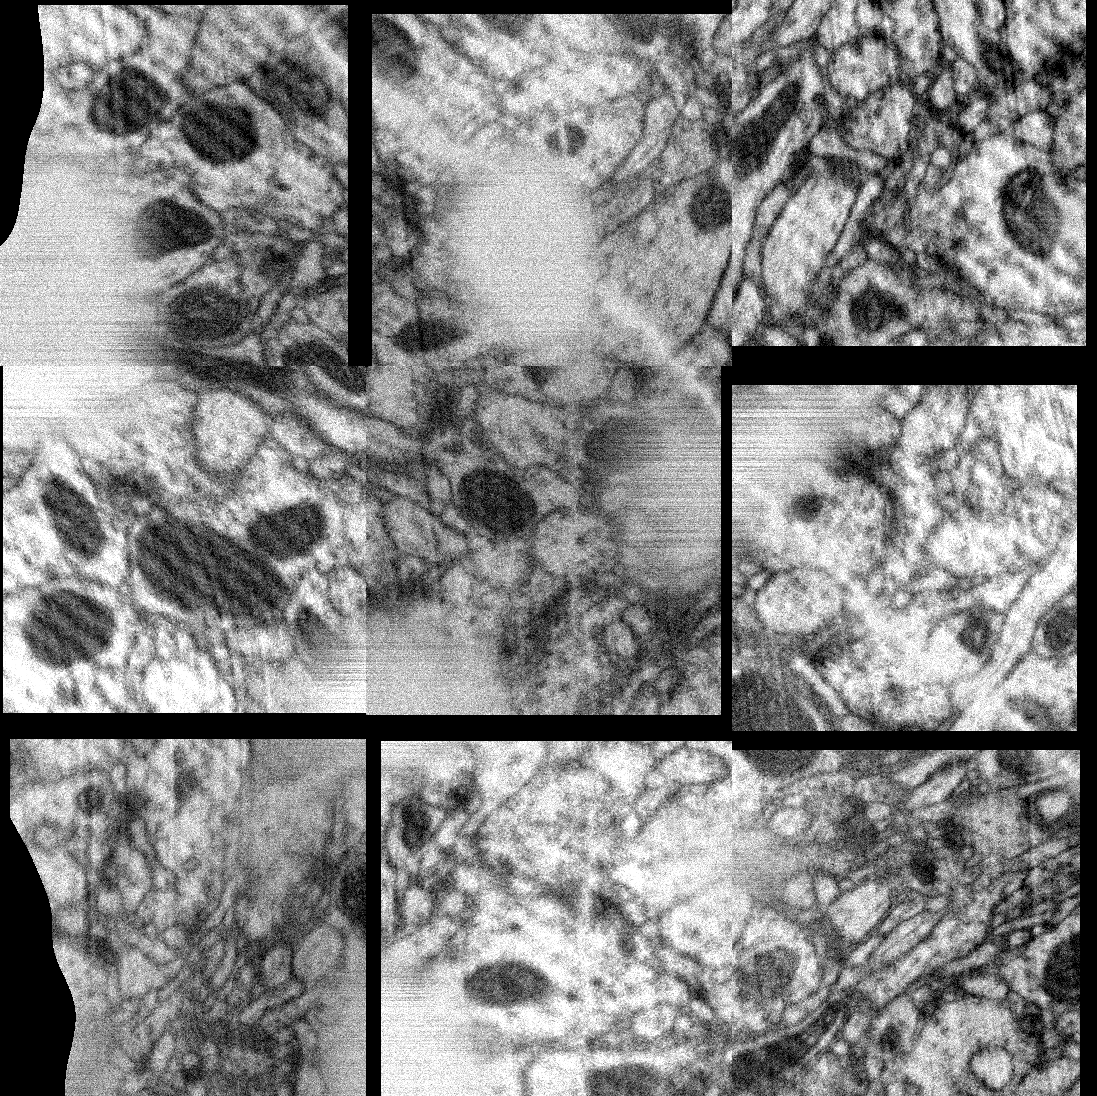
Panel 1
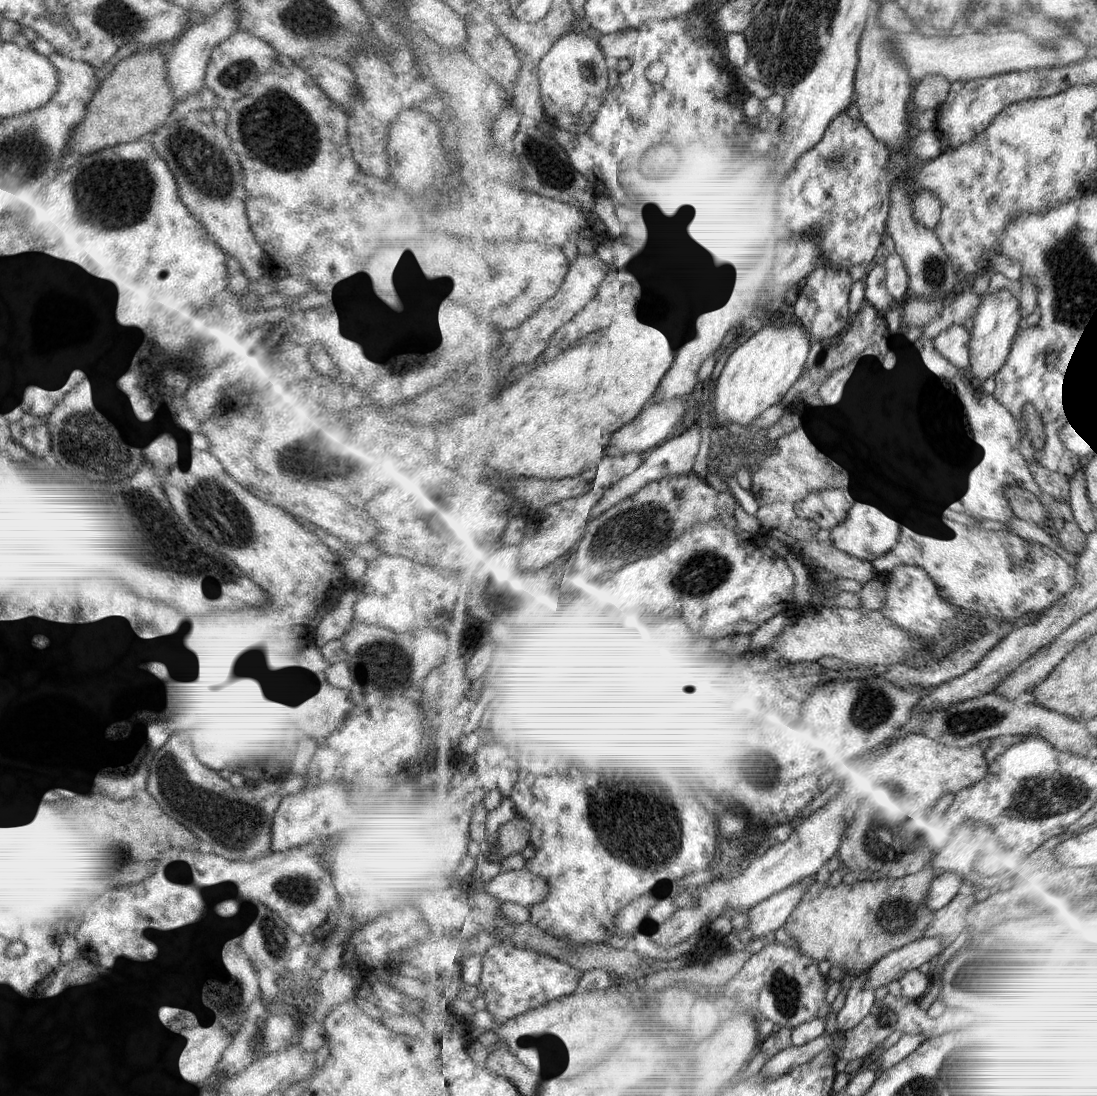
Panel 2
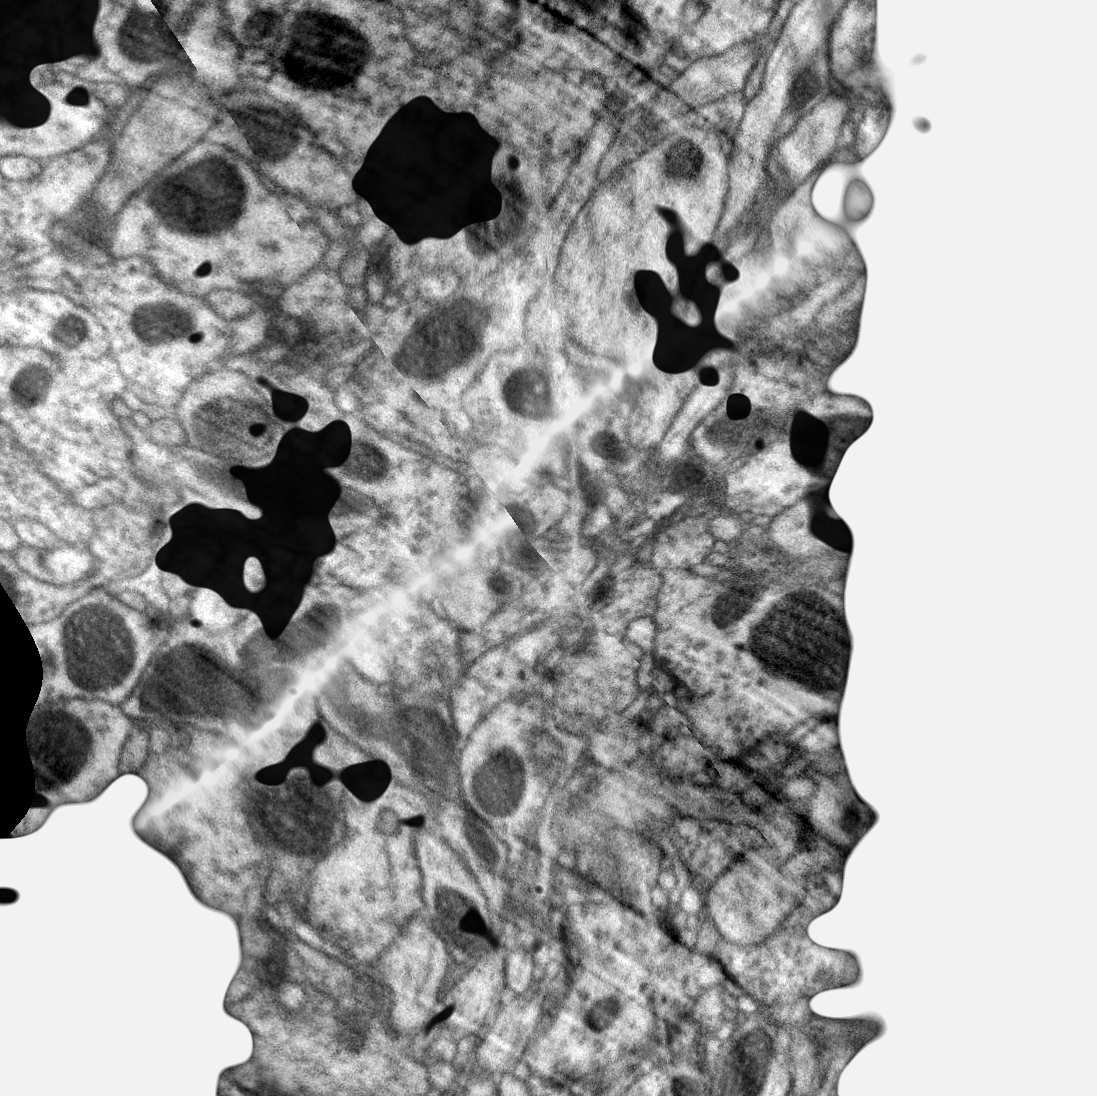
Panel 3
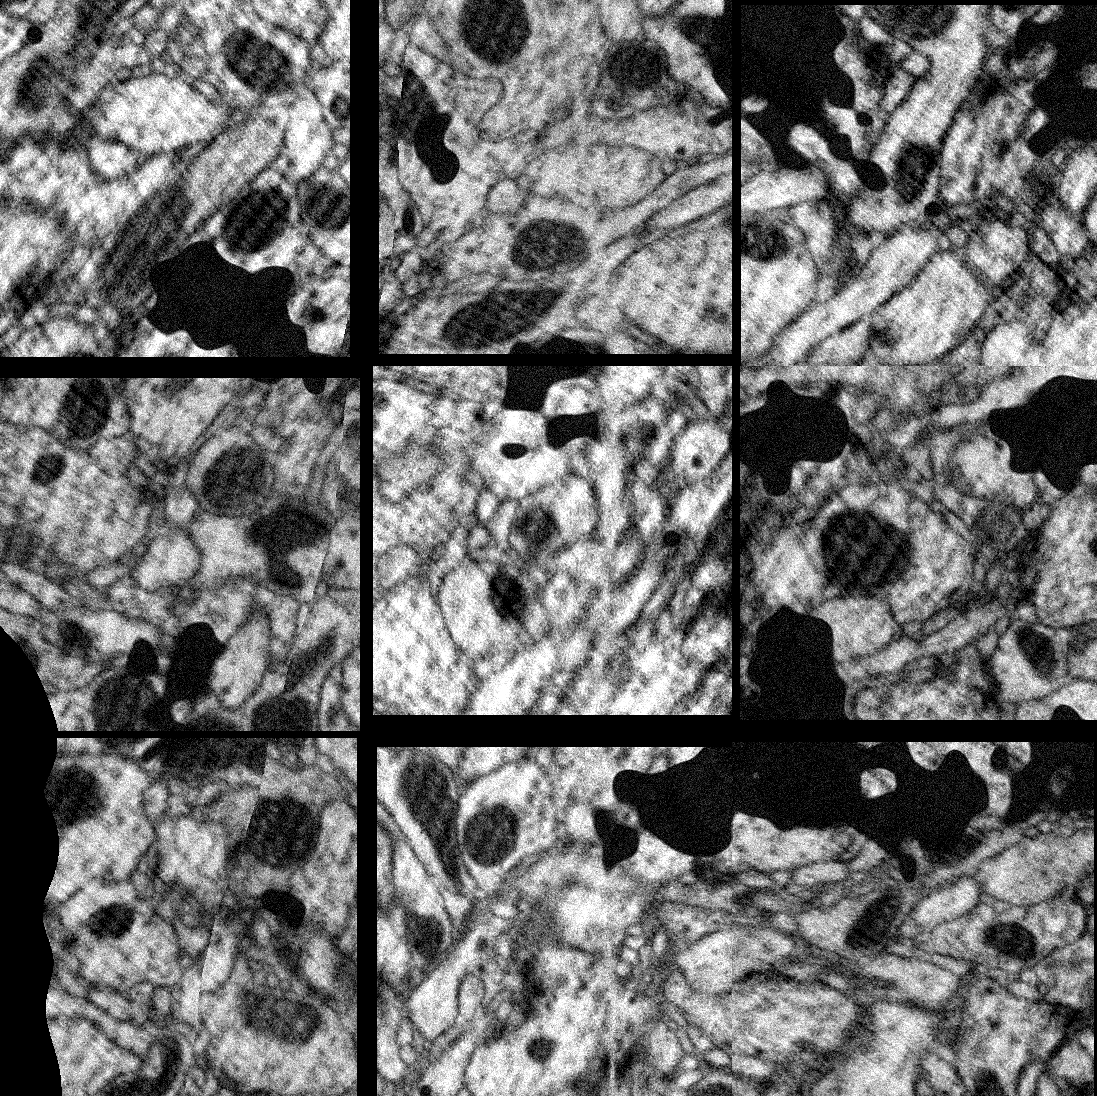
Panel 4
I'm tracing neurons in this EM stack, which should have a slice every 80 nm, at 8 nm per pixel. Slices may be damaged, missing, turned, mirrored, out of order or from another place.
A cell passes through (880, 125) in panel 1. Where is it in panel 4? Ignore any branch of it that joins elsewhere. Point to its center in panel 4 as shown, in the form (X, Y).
(997, 249)

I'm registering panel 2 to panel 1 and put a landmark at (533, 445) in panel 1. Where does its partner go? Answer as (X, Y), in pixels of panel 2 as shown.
(423, 607)

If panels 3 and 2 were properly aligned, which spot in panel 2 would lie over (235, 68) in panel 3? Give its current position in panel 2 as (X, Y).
(203, 112)

